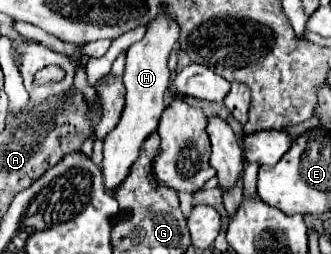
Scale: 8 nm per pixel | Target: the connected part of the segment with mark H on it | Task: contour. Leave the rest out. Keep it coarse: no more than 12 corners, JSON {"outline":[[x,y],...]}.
{"outline":[[148,24],[126,52],[126,104],[104,138],[114,190],[158,128],[180,28]]}

